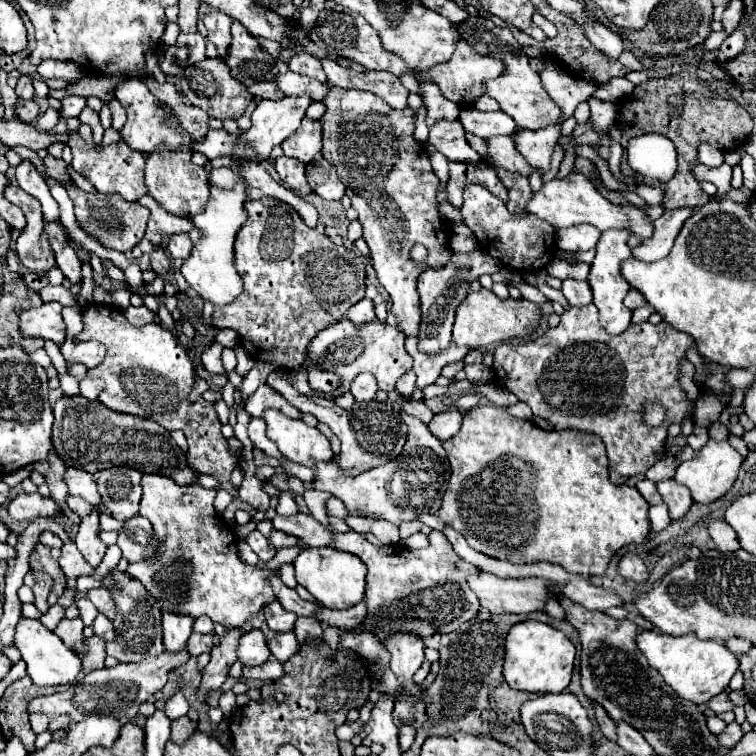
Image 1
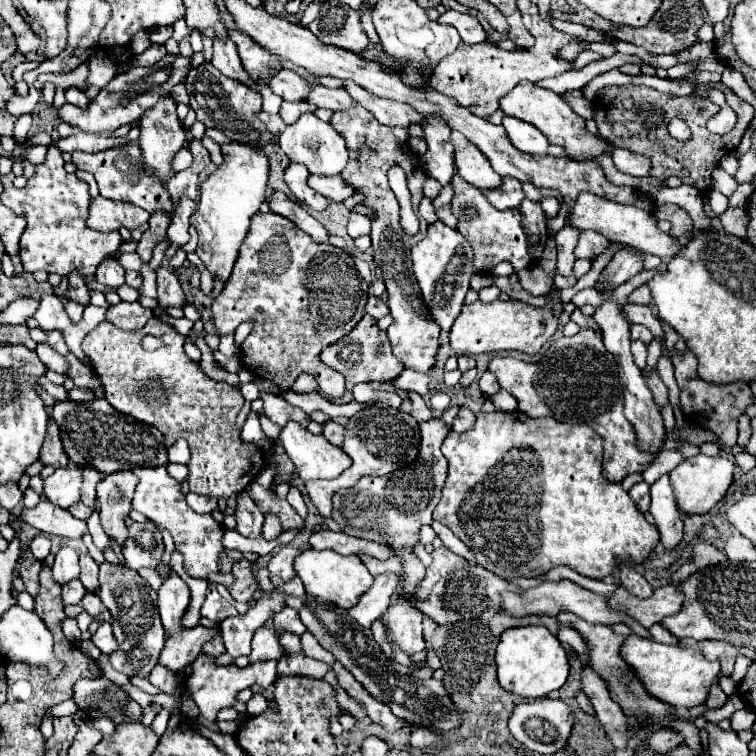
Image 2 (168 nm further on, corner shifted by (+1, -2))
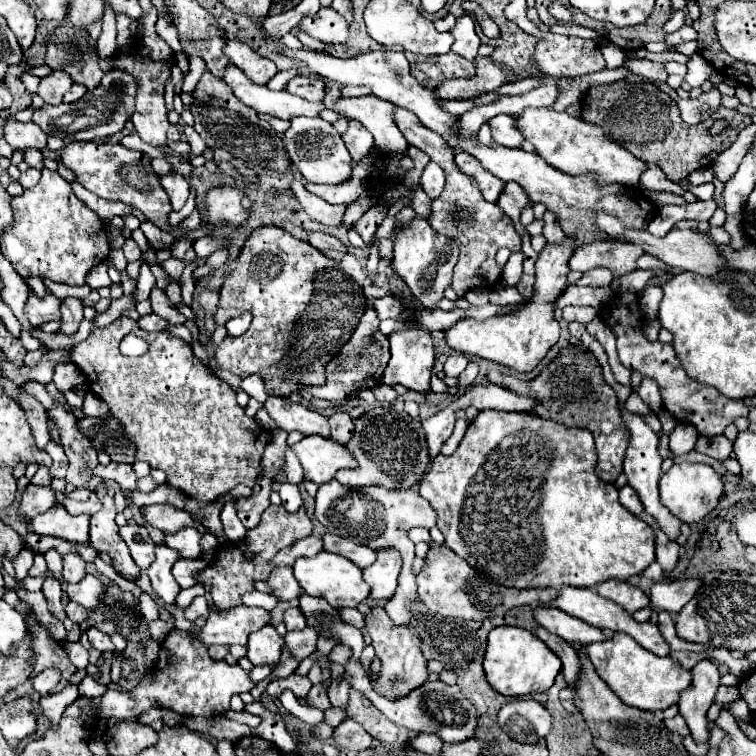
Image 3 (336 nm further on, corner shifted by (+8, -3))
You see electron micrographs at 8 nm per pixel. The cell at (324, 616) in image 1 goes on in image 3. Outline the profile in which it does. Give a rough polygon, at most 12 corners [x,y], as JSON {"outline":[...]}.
{"outline":[[396,549],[376,551],[364,581],[372,599],[390,599],[402,567]]}

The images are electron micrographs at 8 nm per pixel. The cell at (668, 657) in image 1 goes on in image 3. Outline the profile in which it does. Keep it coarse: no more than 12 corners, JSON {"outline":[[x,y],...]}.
{"outline":[[630,635],[590,643],[596,673],[630,707],[676,705],[692,673]]}

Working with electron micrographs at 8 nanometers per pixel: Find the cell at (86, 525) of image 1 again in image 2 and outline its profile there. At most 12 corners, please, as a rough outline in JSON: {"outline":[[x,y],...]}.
{"outline":[[89,552],[79,556],[79,580],[89,592],[99,586],[97,562]]}

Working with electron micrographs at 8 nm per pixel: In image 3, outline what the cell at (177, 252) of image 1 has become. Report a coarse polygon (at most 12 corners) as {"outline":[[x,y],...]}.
{"outline":[[180,171],[162,177],[174,211],[180,211],[190,189]]}

